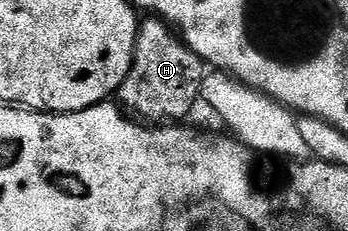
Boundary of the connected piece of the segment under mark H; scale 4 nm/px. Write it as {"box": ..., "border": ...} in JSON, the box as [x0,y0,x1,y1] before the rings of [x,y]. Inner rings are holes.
{"box":[116,16,208,123],"border":[[[151,16],[149,20],[138,26],[134,63],[116,97],[123,110],[139,113],[134,115],[147,122],[178,123],[193,111],[194,104],[199,104],[208,66],[162,18]]]}

